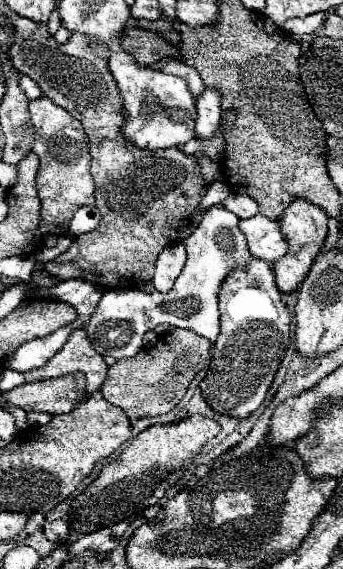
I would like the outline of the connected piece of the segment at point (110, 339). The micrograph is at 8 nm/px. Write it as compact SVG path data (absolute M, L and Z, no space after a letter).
M212 206L206 212L206 218L198 224L198 228L182 242L188 254L188 260L176 278L176 284L166 294L144 294L138 288L132 290L112 290L110 294L102 294L94 314L84 324L94 348L102 356L128 358L138 354L142 348L142 338L146 332L154 330L158 324L170 324L176 328L194 330L196 334L216 340L220 332L220 312L218 312L218 292L226 280L226 276L234 268L246 268L250 262L250 250L242 232L238 230L238 218L228 212L224 206Z

